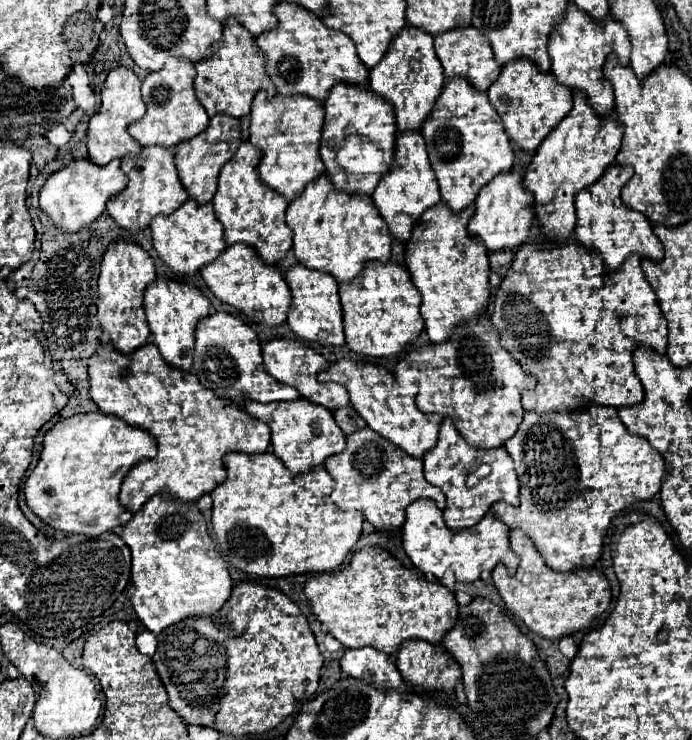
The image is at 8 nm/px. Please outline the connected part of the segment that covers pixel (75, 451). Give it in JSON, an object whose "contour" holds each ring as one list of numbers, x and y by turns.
{"contour":[[96,411,60,419,46,433,42,457,26,479,26,503,54,529,92,537,102,535,120,525,118,517,124,507,118,501,118,493,122,479,134,463,154,455,156,439,148,431,128,425,120,417]]}

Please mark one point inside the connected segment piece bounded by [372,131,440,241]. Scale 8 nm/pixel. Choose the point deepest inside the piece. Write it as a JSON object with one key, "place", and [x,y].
{"place":[409,188]}

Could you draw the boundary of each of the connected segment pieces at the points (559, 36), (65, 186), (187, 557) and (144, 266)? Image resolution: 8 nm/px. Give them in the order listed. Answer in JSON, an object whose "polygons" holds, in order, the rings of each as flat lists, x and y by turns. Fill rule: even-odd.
{"polygons":[[[574,3,568,5,558,25,552,29,550,43,548,43,552,73,556,75,558,83,564,83,570,89,584,91,588,95,588,103,594,107,596,113,610,113,614,107,612,85,602,73,606,57,610,53,616,53,622,65,629,65,631,49,629,34,620,27,620,23,616,23,616,19,612,19,612,15,594,21,588,13,580,11]],[[74,159,60,171,52,173,40,189,40,207,50,215,50,219,64,231,74,233,88,227,106,209,110,197,120,193,128,183,128,177,120,169,120,159,104,167,96,167,90,159]],[[160,495,150,497,130,523,124,525,122,539,130,547,132,557,130,581,135,587,132,605,148,631,160,633,184,617,210,615,230,599,232,577,208,535,196,503,164,501],[188,531,196,531,200,541,196,547,182,549,178,539]],[[118,239,108,247,102,259,102,269,98,277,98,321,102,329,110,335,110,343,120,353,134,353,142,347,148,337,148,321,144,315,144,291,146,285,156,279,156,269,152,257,134,241]]]}

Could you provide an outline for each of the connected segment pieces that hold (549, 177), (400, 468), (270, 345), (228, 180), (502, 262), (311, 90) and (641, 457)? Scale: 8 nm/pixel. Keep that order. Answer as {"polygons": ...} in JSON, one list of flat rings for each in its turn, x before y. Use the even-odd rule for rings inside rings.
{"polygons":[[[574,95,572,111,560,121,560,125,540,143,530,167,524,175,524,187,534,193,536,213,542,223,542,231,552,241,564,241,570,237,576,227,576,211,574,197,578,191,596,183,604,169,616,159,616,151,622,143,620,123,616,123,616,111,608,115,608,119,596,119,592,111,588,111,588,103]],[[370,427,348,435,344,451,340,451,340,455,328,457,324,465,336,481,336,487,330,495,332,501,340,509,362,509,364,517,380,531,402,527,406,519,406,507,420,497,434,499,440,509,446,507,444,491,424,479,422,459,412,459,396,445,388,443,382,435,376,435]],[[272,339,262,347,262,355,264,355,266,371,272,377,276,377,280,383,286,383,286,385,298,389,304,399,308,399,312,403,318,403,326,409,338,409,338,407,346,407,350,403,348,391,346,391,344,385,338,385,338,383,332,383,332,381,328,381,328,383,318,381,318,373,322,369,326,369,328,363,318,351,314,351,306,343,290,341,290,339]],[[244,141,236,155,222,167,218,177,218,191,212,203,216,217,224,225,224,241,228,245,248,243,260,253,260,257,266,263,278,263,292,247,292,229,286,225,284,219,288,201,260,181,258,177,260,159,262,151,250,141]],[[490,251,488,257,490,257,490,263,498,263,498,265,494,267,494,271,502,277,502,275,508,271,510,263,512,263,514,251]],[[276,3,274,15,278,25,256,37,258,49,268,57,268,75,280,95,308,95,318,101,326,101,334,83,346,81,364,85,368,81,368,67,360,63,354,43,340,31,324,27,318,15,312,15,304,7,292,3]],[[596,403,584,407,584,411,554,411,544,415,524,411,524,421,504,447,514,459,520,479,520,505,510,507,508,503,498,501,492,505,492,513,510,529,524,531,546,559,546,565,554,571,572,571,576,567,594,565,602,553,602,541,614,515,632,503,658,495,666,475,662,455,648,439,628,433,614,407,596,407]]]}

